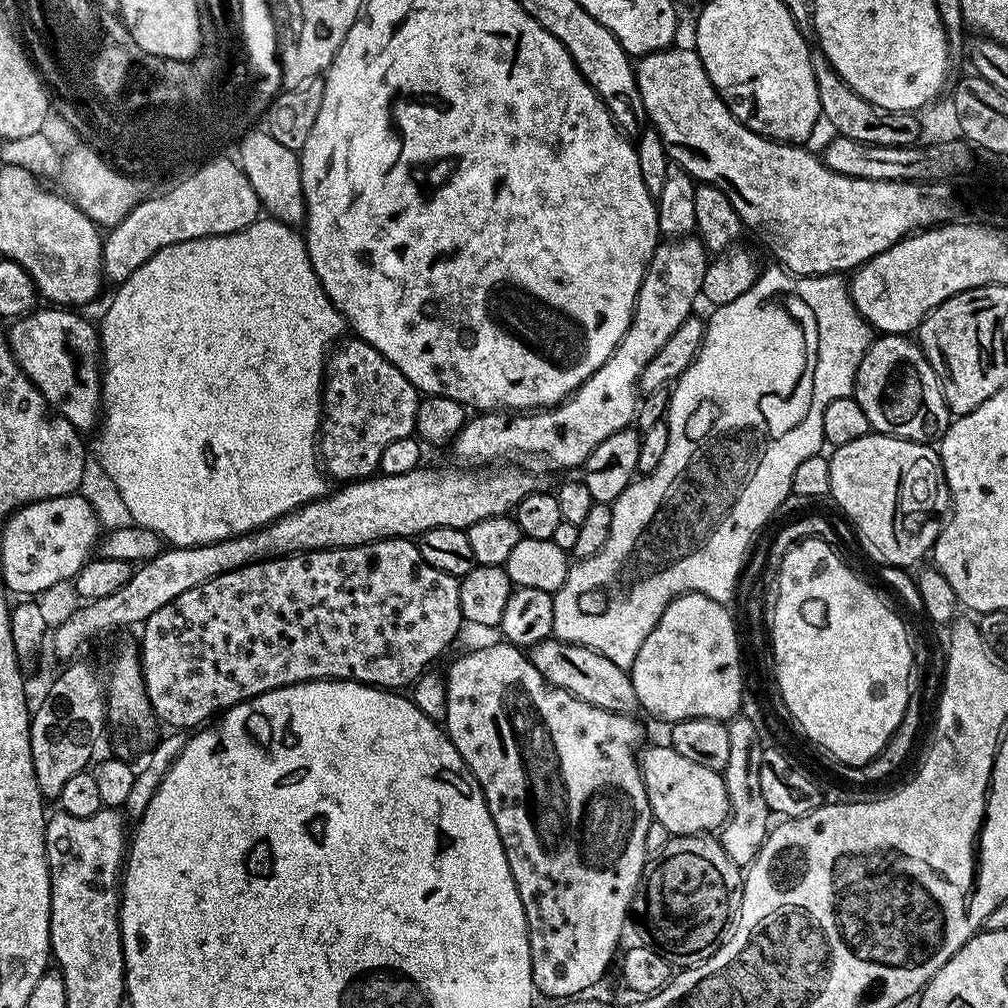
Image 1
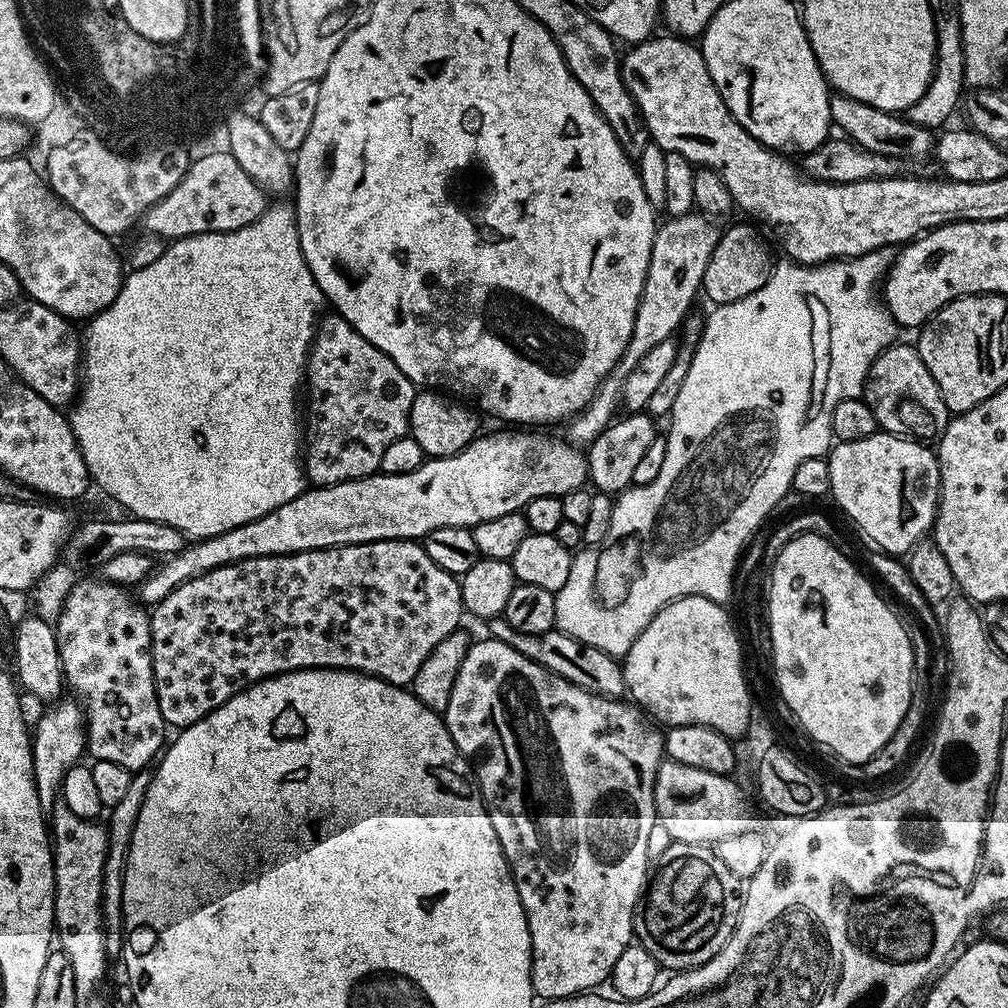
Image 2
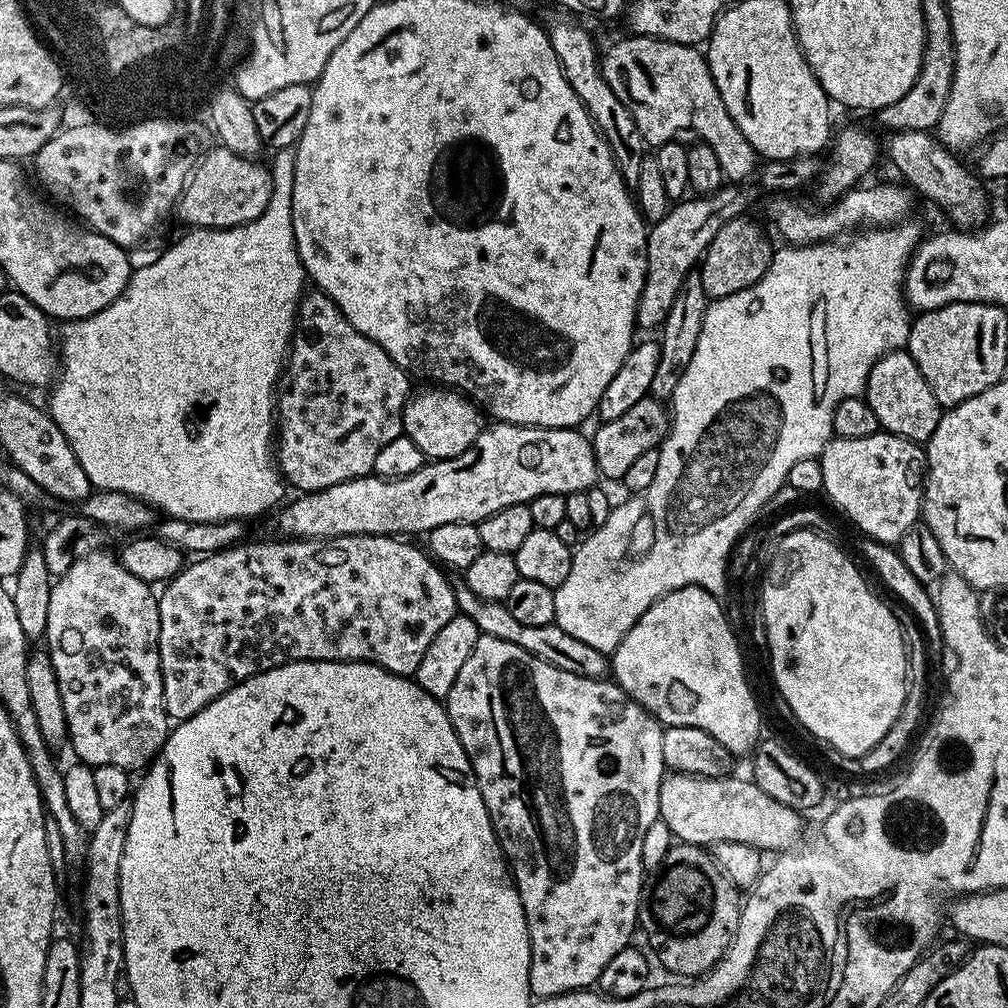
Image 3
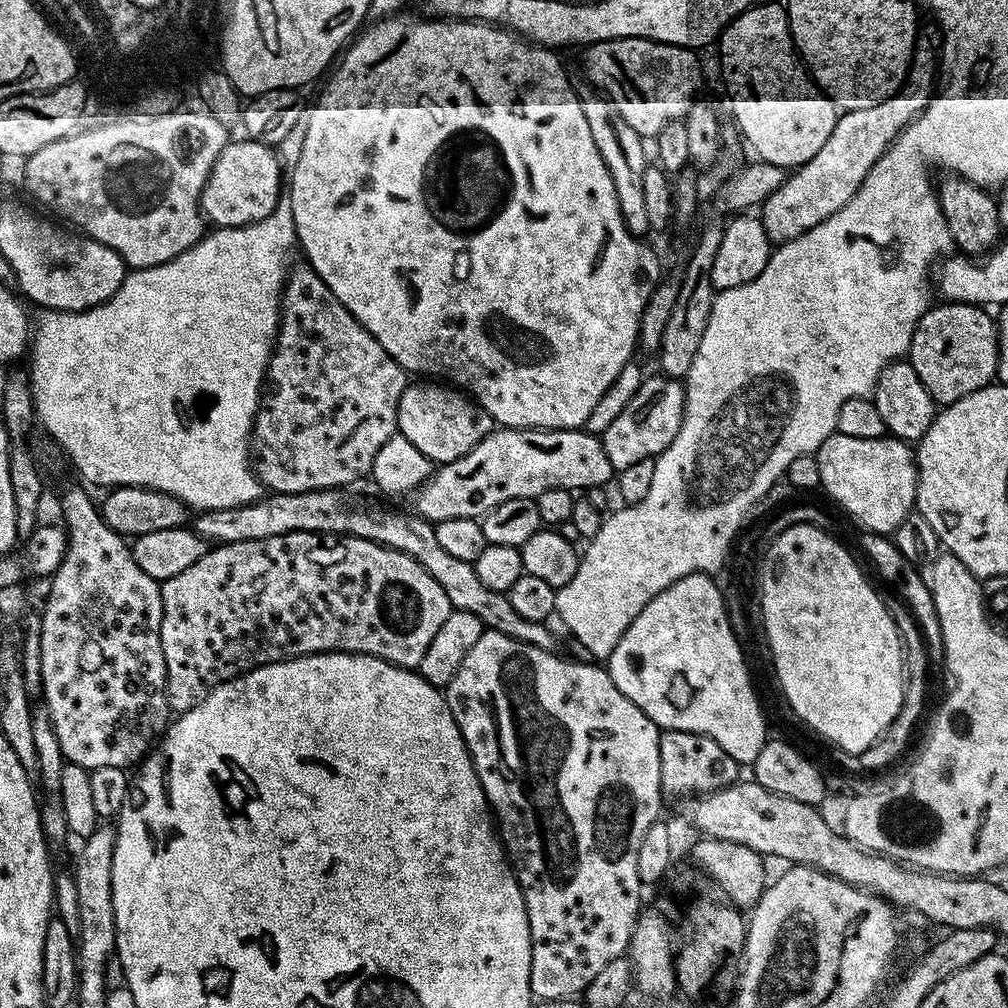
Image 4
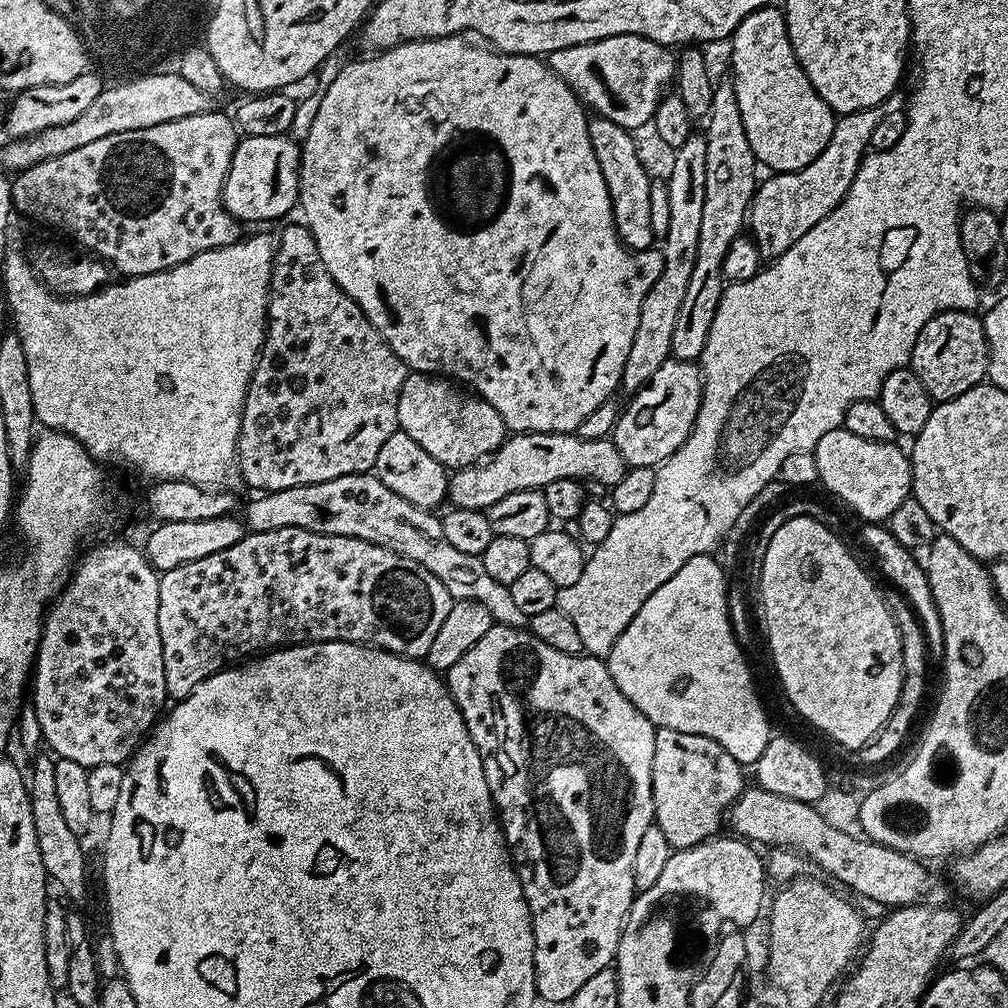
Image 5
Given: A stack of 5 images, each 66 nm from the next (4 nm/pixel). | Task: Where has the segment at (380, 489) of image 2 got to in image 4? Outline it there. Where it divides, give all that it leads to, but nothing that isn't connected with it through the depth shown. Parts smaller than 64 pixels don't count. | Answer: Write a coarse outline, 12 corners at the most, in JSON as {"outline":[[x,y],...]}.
{"outline":[[497,427],[416,489],[425,520],[611,485],[599,435]]}

